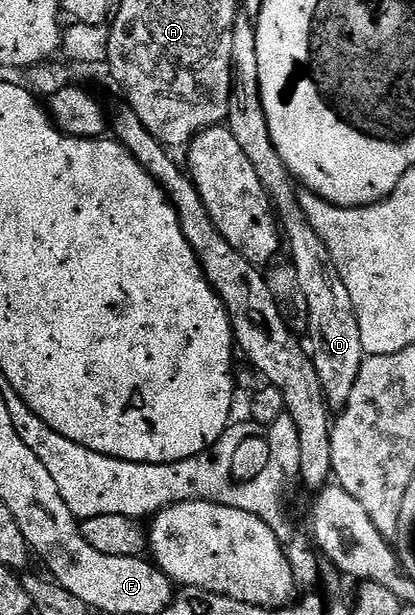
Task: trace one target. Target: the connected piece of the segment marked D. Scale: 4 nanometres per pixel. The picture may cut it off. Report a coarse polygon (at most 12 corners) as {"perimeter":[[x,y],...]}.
{"perimeter":[[237,19],[226,127],[273,211],[329,409],[365,352],[354,303],[270,138],[256,25]]}

